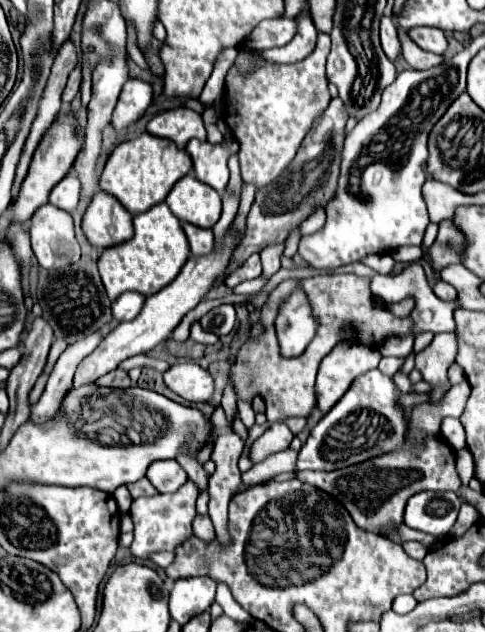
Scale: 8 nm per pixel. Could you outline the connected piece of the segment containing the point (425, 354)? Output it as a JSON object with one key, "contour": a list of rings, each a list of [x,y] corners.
{"contour":[[[439,333],[429,347],[417,353],[415,367],[421,371],[423,379],[437,385],[431,391],[431,401],[439,401],[445,391],[451,387],[447,381],[447,369],[455,363],[457,357],[457,337],[453,333]]]}

